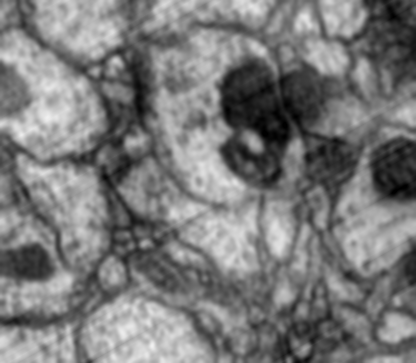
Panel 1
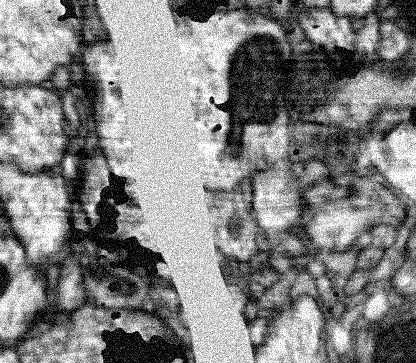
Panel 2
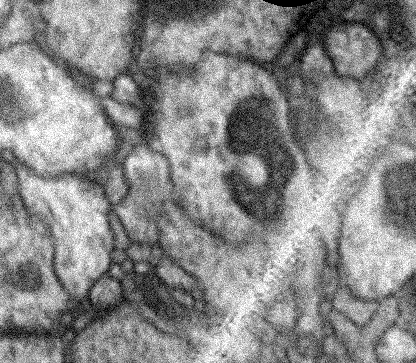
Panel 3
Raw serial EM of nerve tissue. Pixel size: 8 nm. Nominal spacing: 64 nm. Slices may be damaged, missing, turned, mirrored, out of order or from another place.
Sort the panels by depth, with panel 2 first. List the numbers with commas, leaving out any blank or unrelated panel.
2, 1, 3

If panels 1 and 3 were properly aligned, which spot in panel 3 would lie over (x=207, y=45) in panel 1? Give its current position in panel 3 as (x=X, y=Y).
(x=216, y=72)

